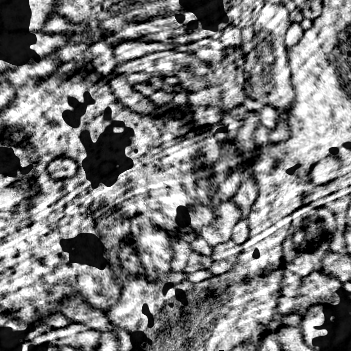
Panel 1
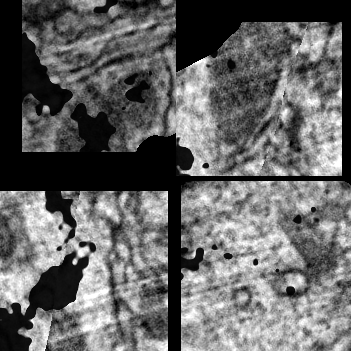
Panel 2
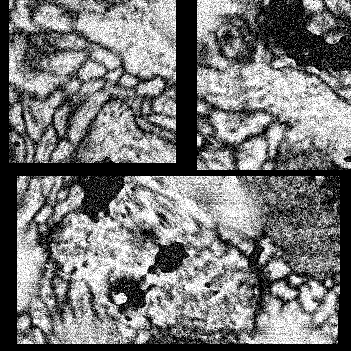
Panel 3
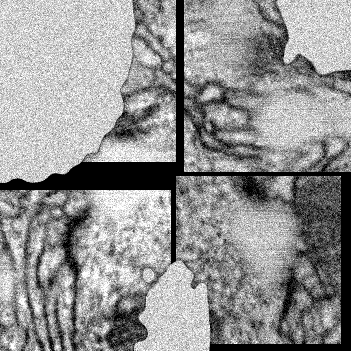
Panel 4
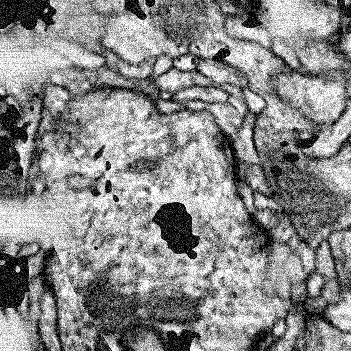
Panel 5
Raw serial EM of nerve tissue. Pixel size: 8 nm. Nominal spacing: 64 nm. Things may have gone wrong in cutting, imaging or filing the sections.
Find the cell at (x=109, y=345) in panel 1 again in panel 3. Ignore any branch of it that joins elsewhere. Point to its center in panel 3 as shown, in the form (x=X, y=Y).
(x=279, y=288)

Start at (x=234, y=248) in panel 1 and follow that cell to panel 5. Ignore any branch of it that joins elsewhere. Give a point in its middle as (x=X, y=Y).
(x=218, y=72)

